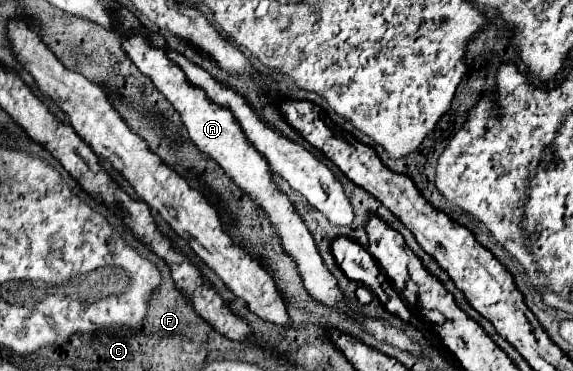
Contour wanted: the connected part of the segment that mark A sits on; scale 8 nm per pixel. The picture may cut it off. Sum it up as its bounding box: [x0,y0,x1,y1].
[121,35,345,311]

